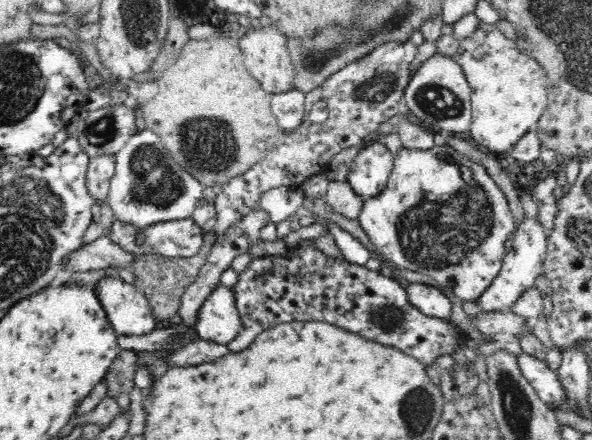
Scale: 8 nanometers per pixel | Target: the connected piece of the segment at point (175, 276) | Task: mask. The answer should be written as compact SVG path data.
M206 237L201 251L195 256L187 258L163 258L162 255L151 255L149 253L139 253L135 261L131 261L128 266L133 270L135 277L133 284L147 297L151 311L157 319L170 319L178 312L181 296L185 288L195 282L199 272L215 244L213 237Z

